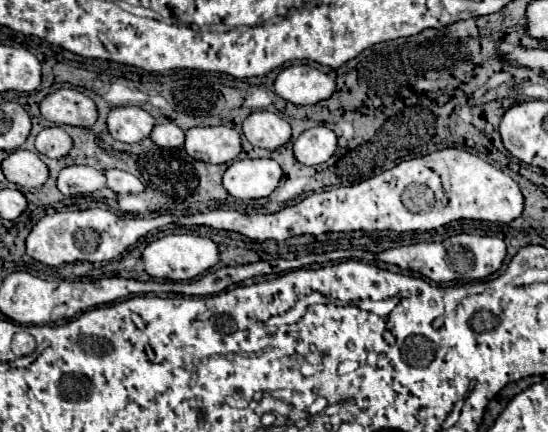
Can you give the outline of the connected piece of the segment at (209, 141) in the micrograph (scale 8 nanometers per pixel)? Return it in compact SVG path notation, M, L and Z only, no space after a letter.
M228 126L190 128L186 130L184 150L202 162L232 162L240 154L240 134Z

